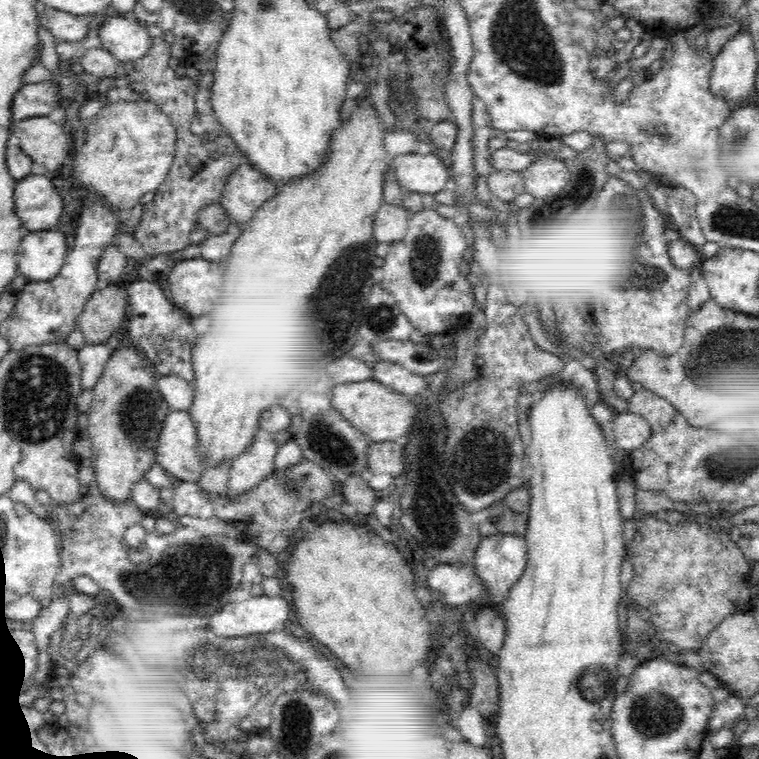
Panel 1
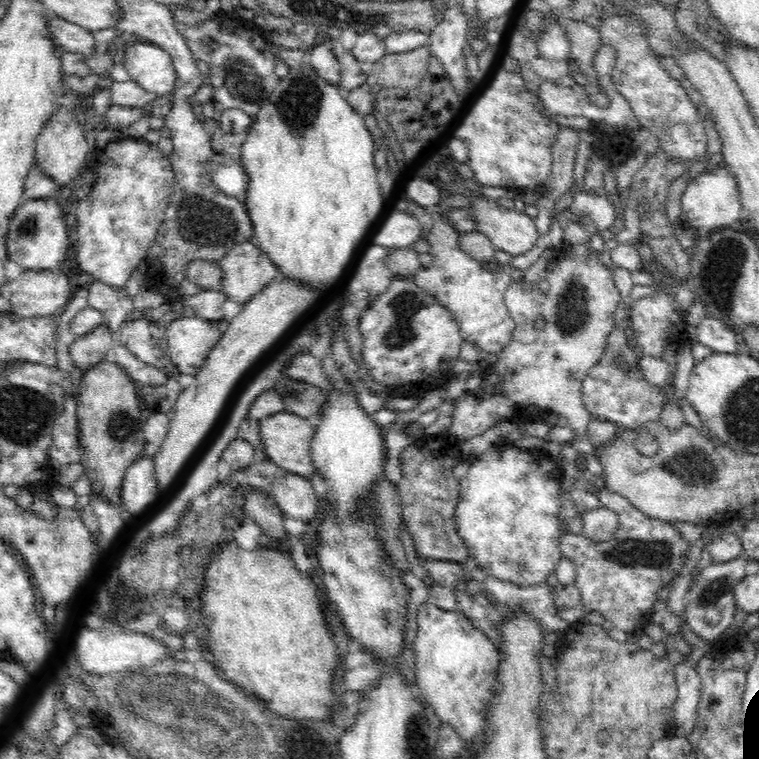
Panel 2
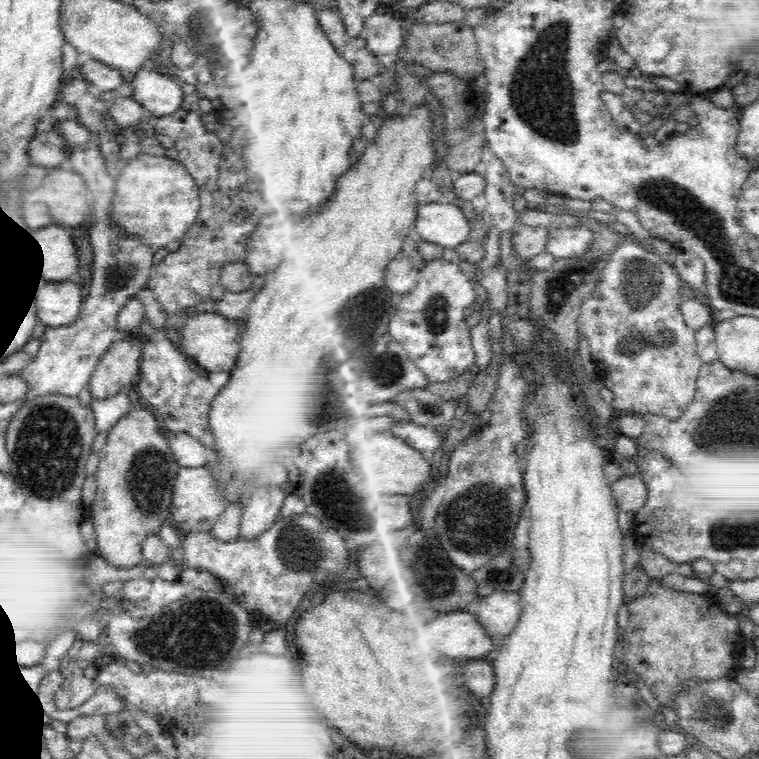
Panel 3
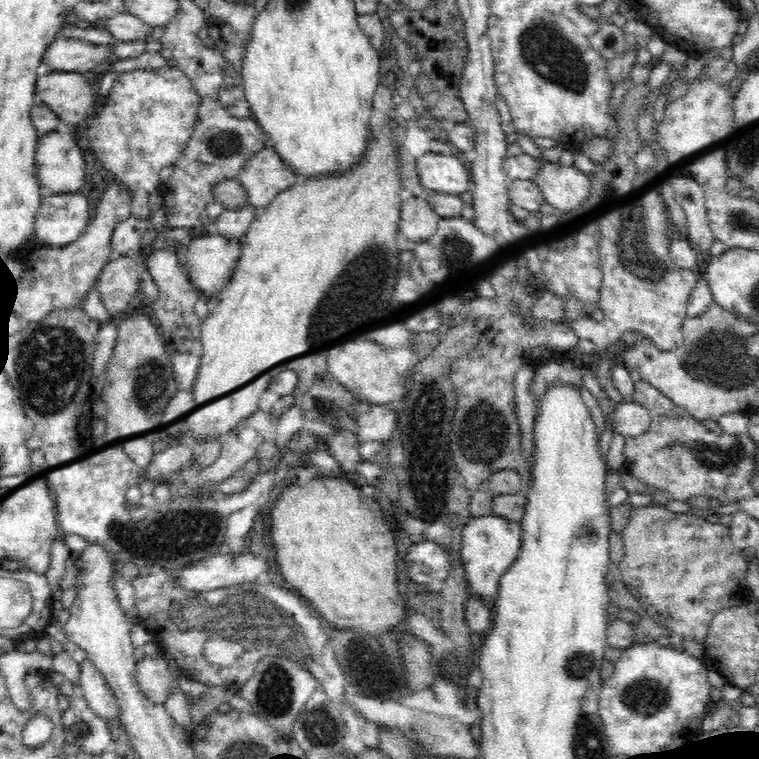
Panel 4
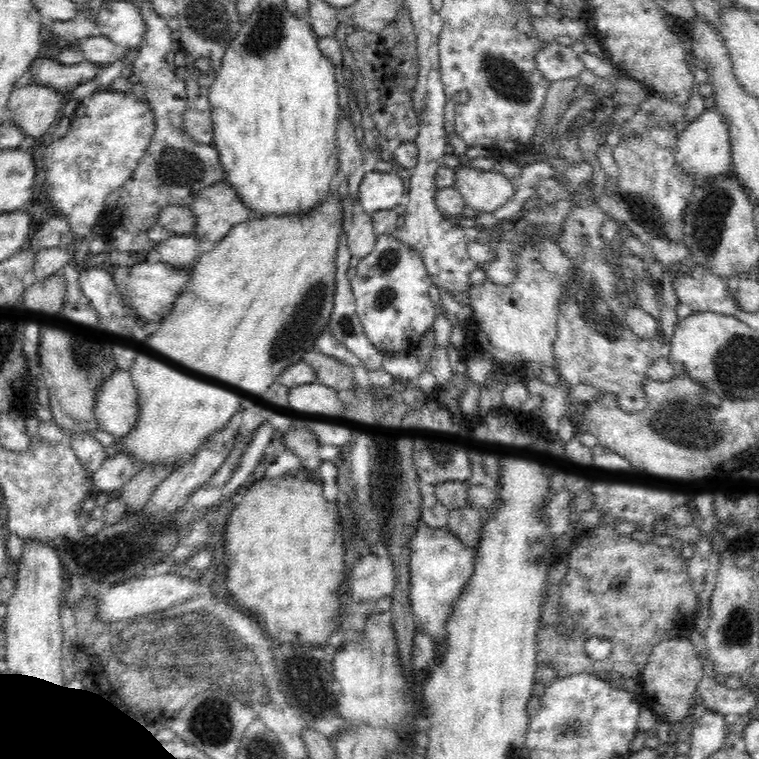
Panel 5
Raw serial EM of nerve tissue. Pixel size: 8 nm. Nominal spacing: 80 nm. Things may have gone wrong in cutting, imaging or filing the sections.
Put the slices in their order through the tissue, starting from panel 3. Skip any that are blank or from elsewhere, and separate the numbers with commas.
3, 1, 4, 5, 2

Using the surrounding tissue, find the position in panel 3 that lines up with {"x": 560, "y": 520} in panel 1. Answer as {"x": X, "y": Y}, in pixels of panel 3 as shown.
{"x": 558, "y": 580}

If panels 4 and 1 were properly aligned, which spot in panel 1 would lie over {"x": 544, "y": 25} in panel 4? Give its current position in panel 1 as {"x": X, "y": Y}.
{"x": 519, "y": 20}

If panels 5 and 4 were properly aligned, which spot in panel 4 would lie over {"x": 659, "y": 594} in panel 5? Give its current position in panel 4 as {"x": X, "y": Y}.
{"x": 711, "y": 570}

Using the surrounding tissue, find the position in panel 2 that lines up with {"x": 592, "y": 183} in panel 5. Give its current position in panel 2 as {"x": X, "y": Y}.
{"x": 613, "y": 227}

